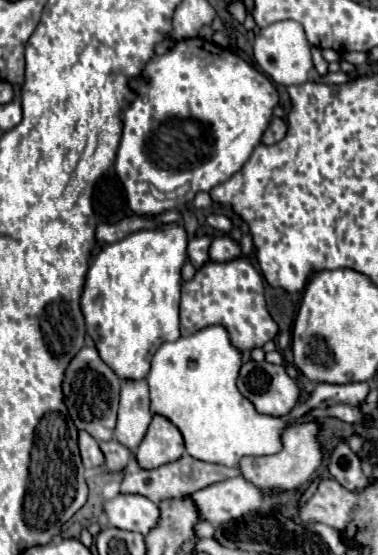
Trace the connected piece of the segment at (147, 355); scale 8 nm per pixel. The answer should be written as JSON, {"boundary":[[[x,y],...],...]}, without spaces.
{"boundary":[[[166,223],[156,229],[134,231],[122,241],[108,243],[94,257],[88,273],[80,307],[86,319],[86,331],[94,339],[96,349],[108,367],[116,371],[120,379],[144,379],[156,353],[156,347],[168,339],[178,339],[178,305],[182,287],[182,267],[188,261],[188,233],[182,223]]]}

